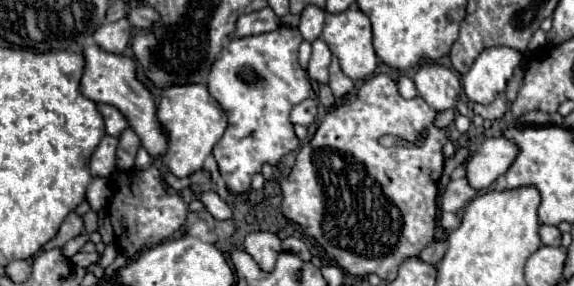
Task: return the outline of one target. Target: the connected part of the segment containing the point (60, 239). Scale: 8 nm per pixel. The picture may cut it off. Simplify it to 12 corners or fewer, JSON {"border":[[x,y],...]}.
{"border":[[69,213],[43,249],[63,247],[83,231],[79,215]]}

